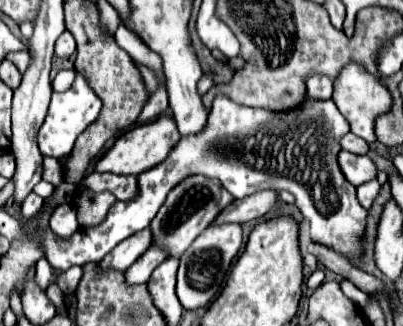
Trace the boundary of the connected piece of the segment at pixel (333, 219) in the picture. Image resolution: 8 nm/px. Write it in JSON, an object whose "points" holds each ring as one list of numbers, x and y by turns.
{"points":[[218,98,216,106,212,106,212,110,208,114,208,122,202,132,182,136,178,140,178,144,170,150,170,154,164,162,138,174,138,196,128,202,118,200,116,204,112,204,106,218,100,224,90,226,90,228,80,228,70,238,58,238,50,228,36,228,36,232,32,232,32,240,42,240,44,258,54,268,60,268,60,270,68,270,74,264,84,266,86,262,100,262,116,244,120,244,128,236,150,226,152,218,156,216,158,208,164,204,168,192,174,186,178,186,188,176,202,174,208,178,218,178,222,182,222,186,234,198,246,198,260,190,292,192,296,196,296,206,300,208,302,216,310,220,312,242,324,244,326,248,330,248,346,258,360,260,364,254,364,232,366,232,368,212,360,208,358,198,356,198,356,188,346,180,346,176,342,174,342,170,338,166,338,152,342,150,340,138,350,132,350,124,340,114,338,106,332,100,310,100,310,102,306,100,302,106,298,106,294,110,270,112,266,108,234,106,234,102,230,102,230,100,224,100,222,106,220,104,222,104,222,100]]}

